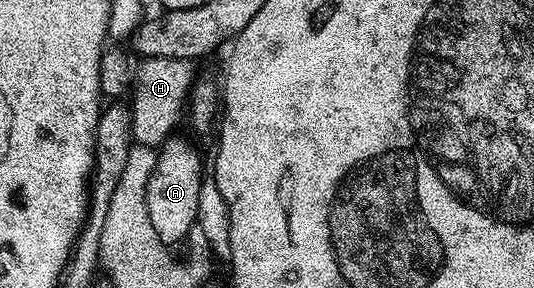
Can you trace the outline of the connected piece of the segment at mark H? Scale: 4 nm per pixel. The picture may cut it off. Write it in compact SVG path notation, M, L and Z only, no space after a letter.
M143 58L140 63L134 73L134 101L130 103L132 137L137 143L156 149L175 132L173 129L179 119L181 122L196 73L193 73L193 64L189 60Z

